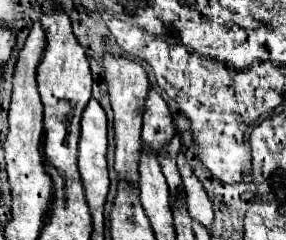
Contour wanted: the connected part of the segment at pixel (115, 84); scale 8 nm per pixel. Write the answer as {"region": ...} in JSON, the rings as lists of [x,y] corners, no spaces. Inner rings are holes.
{"region":[[[104,56],[104,78],[108,82],[110,102],[114,110],[114,132],[116,132],[116,172],[120,178],[134,182],[138,178],[138,150],[140,150],[140,130],[142,130],[142,116],[144,106],[150,90],[150,82],[146,78],[144,68],[124,56]]]}

